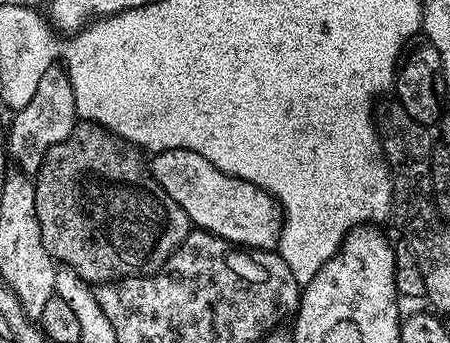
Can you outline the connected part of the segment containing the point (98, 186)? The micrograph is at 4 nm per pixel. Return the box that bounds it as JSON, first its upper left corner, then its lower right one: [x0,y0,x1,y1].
[35,122,191,286]

